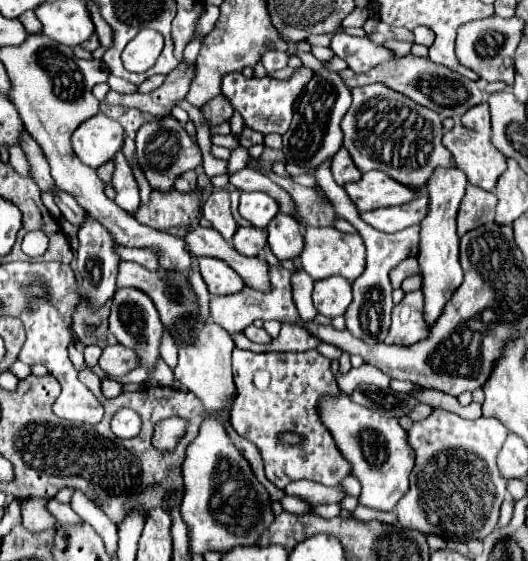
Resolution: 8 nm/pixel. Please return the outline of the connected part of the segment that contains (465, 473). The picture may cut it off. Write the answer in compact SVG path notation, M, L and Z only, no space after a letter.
M433 408L425 420L413 422L407 442L415 450L415 466L409 476L409 492L395 508L399 524L423 534L437 534L449 542L491 534L505 500L507 480L499 474L495 460L507 434L509 430L497 418L490 418L490 422L483 417L463 420L443 408Z

